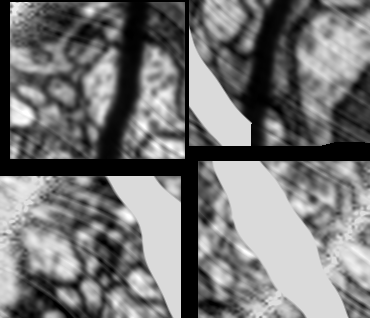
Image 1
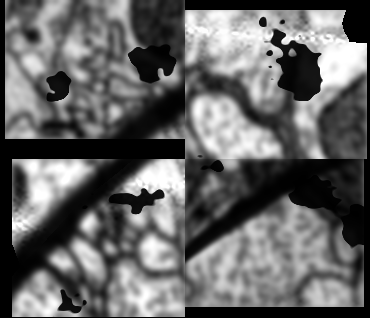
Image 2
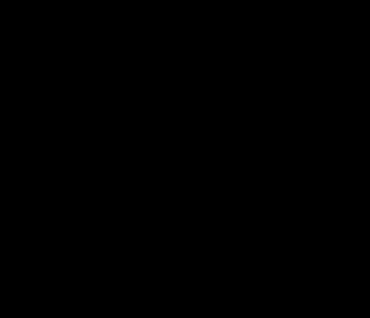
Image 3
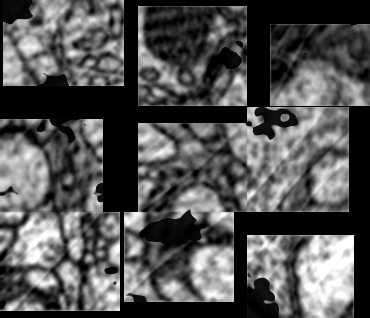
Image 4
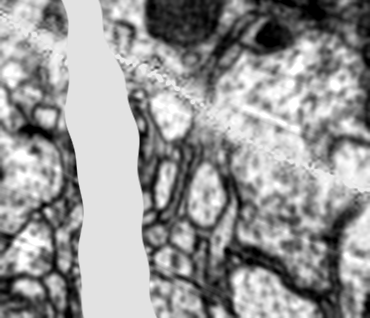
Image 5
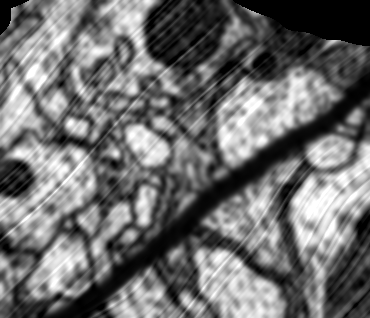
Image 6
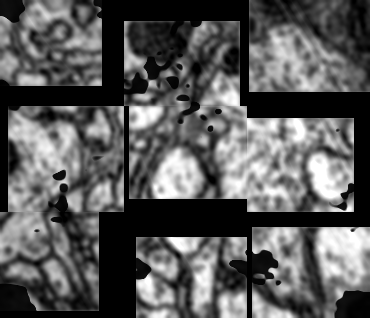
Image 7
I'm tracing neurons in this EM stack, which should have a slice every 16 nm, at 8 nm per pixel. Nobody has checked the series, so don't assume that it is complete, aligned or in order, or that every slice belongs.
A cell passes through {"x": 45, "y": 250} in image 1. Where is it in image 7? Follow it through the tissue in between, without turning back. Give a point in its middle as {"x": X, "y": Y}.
{"x": 23, "y": 237}

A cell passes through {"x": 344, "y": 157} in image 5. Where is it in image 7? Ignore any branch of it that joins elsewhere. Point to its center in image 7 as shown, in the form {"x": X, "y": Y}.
{"x": 333, "y": 179}

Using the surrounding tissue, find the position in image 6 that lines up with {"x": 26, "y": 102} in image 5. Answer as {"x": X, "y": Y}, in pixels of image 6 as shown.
{"x": 55, "y": 111}

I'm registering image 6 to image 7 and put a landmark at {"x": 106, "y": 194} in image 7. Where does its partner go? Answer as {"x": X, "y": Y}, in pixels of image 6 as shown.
{"x": 125, "y": 212}

